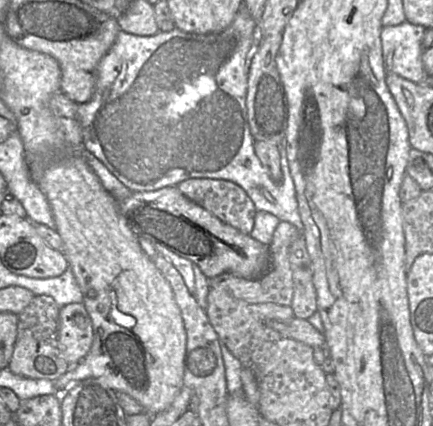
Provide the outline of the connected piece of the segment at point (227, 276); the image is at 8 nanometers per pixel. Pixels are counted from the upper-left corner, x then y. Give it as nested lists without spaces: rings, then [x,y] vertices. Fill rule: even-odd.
[[[280,221],[269,245],[270,268],[263,276],[257,279],[245,279],[231,273],[224,273],[209,279],[209,286],[221,289],[229,295],[251,304],[274,303],[282,306],[291,306],[294,285],[289,252],[292,243],[300,235],[301,232],[294,225],[286,221]]]

